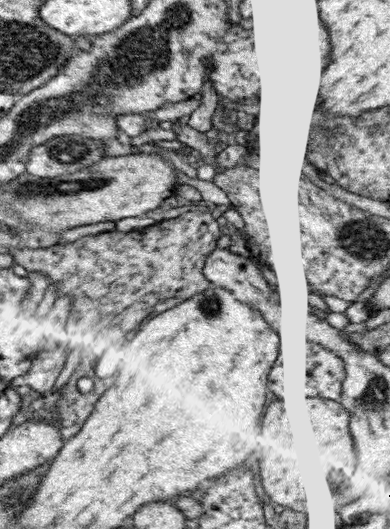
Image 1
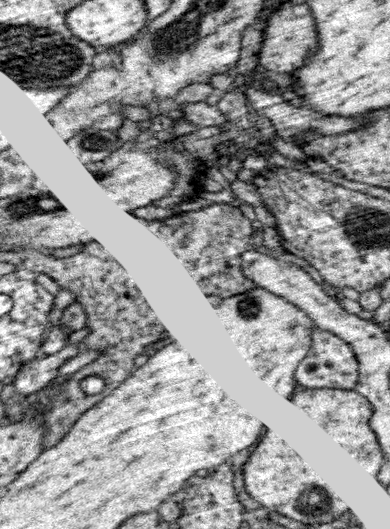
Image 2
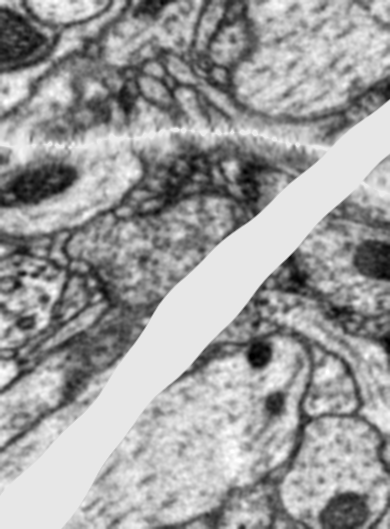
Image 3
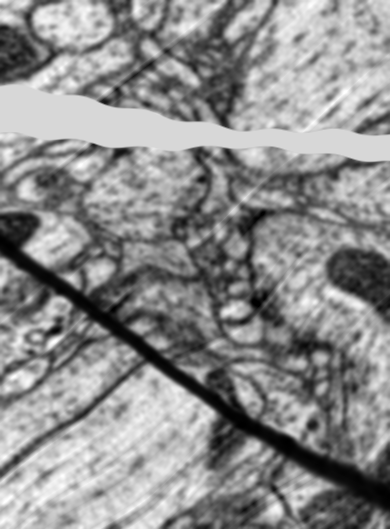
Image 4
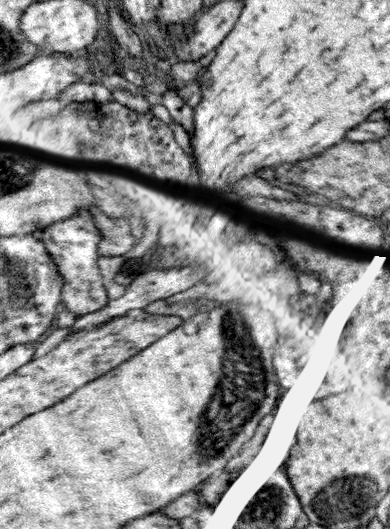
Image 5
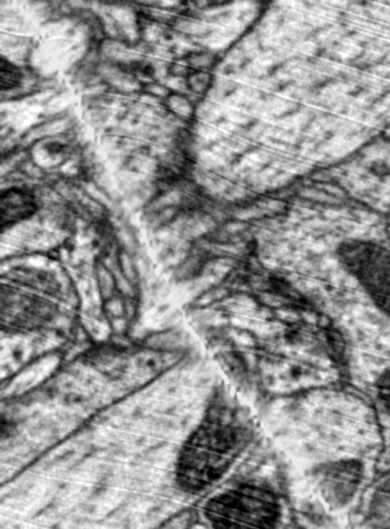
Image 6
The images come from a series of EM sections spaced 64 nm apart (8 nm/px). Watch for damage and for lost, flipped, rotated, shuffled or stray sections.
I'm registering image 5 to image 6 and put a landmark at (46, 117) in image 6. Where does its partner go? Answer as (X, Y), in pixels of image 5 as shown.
(21, 96)

